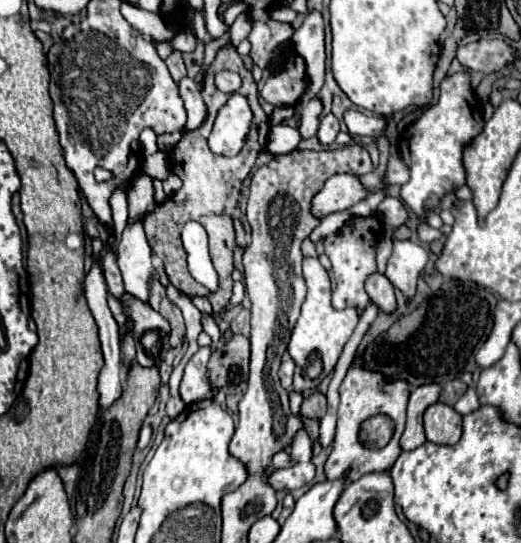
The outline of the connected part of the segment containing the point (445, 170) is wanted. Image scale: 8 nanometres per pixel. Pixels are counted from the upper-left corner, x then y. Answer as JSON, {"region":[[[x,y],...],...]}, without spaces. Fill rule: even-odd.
{"region":[[[461,71],[441,81],[439,101],[431,105],[425,113],[421,113],[421,117],[413,125],[407,127],[405,137],[401,141],[401,149],[411,179],[409,183],[401,185],[401,201],[423,219],[421,225],[417,225],[419,241],[433,241],[441,237],[439,229],[427,225],[425,213],[435,209],[447,193],[465,185],[467,175],[463,167],[463,149],[483,131],[483,125],[485,123],[481,117],[481,105],[471,89],[469,73]]]}

